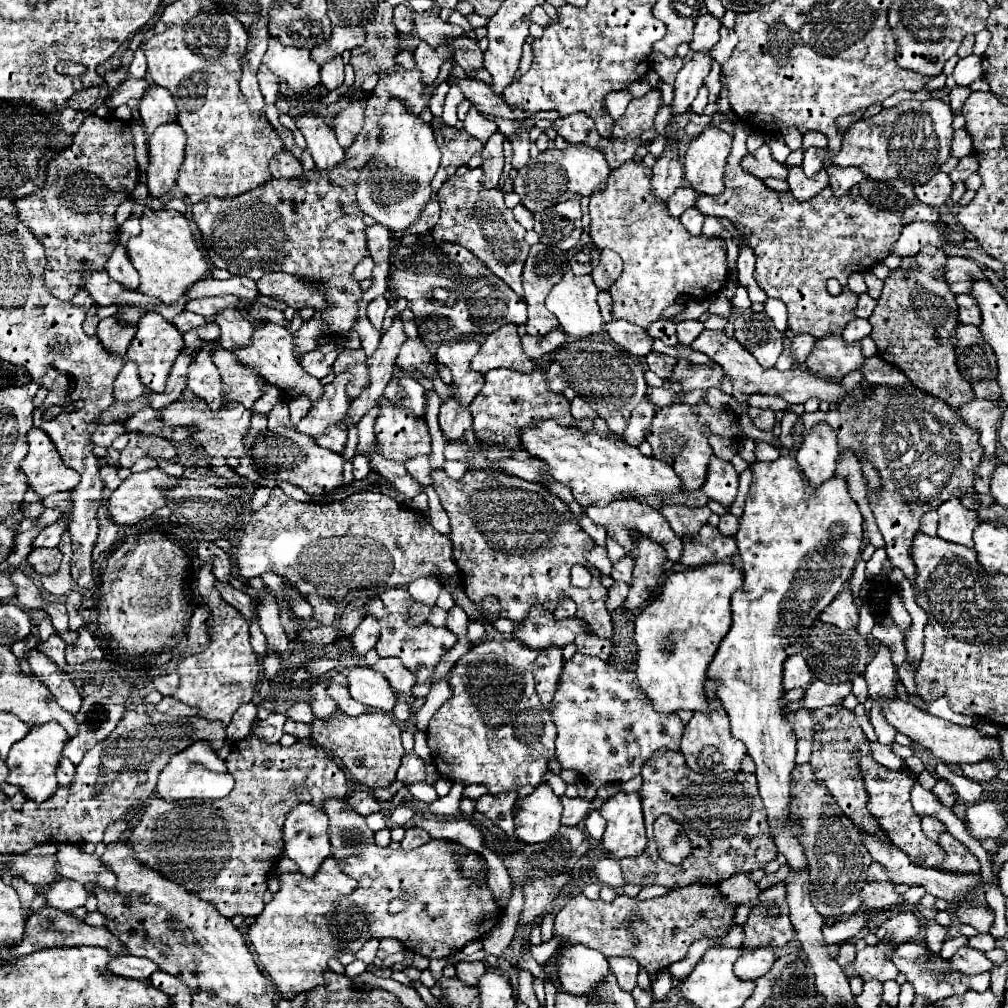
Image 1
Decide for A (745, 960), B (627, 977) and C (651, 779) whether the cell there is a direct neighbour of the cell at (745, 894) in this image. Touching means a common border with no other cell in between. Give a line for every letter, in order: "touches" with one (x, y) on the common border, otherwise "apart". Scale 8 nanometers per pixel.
A: apart
B: apart
C: touches (731, 875)

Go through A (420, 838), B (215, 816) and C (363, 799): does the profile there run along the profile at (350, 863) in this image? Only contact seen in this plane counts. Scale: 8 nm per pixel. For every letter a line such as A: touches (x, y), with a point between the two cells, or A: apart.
A: touches (416, 847)
B: touches (332, 798)
C: touches (353, 810)

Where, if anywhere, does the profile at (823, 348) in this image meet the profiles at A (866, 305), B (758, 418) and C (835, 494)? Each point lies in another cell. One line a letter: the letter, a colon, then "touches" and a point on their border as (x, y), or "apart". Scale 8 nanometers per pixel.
A: apart
B: apart
C: apart

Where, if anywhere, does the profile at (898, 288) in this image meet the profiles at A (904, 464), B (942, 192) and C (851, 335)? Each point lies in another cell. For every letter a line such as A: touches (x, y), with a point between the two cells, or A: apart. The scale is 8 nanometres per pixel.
A: touches (932, 395)
B: apart
C: touches (871, 326)

